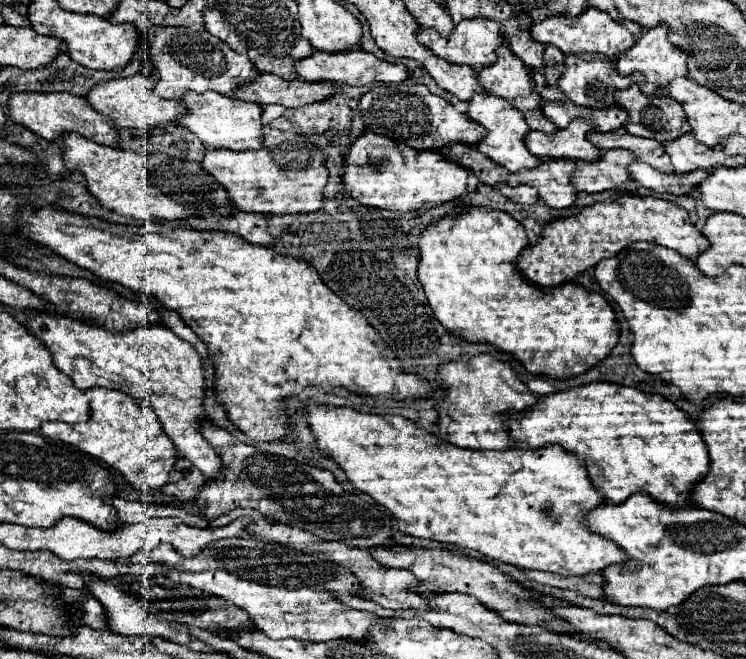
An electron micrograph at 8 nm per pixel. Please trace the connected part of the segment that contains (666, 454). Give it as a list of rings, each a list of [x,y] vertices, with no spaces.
[[[591,382],[585,386],[545,394],[525,410],[523,418],[509,418],[505,424],[509,428],[509,438],[515,444],[525,442],[527,448],[559,444],[567,452],[579,456],[585,462],[585,468],[597,492],[613,504],[625,502],[625,498],[633,492],[647,492],[667,506],[687,506],[689,488],[709,472],[707,446],[701,440],[701,434],[695,428],[693,420],[661,394],[645,394],[631,386]]]

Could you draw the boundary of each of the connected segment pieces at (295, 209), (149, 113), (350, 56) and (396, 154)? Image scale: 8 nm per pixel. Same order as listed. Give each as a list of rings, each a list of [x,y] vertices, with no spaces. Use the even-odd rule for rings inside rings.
[[[265,126],[263,148],[243,152],[207,150],[201,164],[203,170],[211,172],[227,188],[227,196],[243,212],[299,214],[323,208],[323,188],[329,176],[325,154],[295,130],[283,132]]]
[[[127,76],[115,80],[103,80],[91,88],[85,96],[87,102],[105,116],[111,116],[119,128],[153,128],[157,124],[173,122],[179,112],[185,112],[185,106],[179,100],[163,100],[153,92],[155,76]]]
[[[347,50],[347,52],[333,52],[333,54],[331,52],[313,52],[311,56],[307,56],[295,64],[295,72],[303,80],[329,80],[333,84],[349,84],[349,86],[365,86],[371,82],[401,82],[407,78],[405,66],[389,64],[363,50]]]
[[[363,132],[349,146],[349,154],[341,166],[341,180],[345,192],[363,206],[387,208],[395,212],[425,210],[459,198],[461,194],[477,188],[479,180],[467,168],[447,160],[433,150],[413,150],[405,144],[395,144],[387,136]]]

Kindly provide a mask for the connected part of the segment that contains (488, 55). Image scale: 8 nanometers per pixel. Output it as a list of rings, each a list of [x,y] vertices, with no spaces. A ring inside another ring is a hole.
[[[473,18],[473,20],[463,20],[455,26],[455,30],[451,32],[451,36],[439,36],[439,32],[435,32],[433,28],[419,28],[419,42],[425,44],[427,48],[431,48],[439,58],[451,62],[451,64],[483,64],[489,66],[497,60],[497,46],[503,42],[501,36],[501,26],[493,20],[487,18]]]

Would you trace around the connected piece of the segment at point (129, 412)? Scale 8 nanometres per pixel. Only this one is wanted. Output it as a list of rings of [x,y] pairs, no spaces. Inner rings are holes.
[[[91,388],[89,398],[89,420],[87,422],[47,421],[41,425],[41,432],[49,438],[59,438],[71,446],[77,446],[89,456],[103,460],[107,466],[117,470],[135,490],[159,489],[167,482],[167,474],[173,468],[177,450],[157,422],[157,416],[139,406],[131,396],[111,388]],[[115,402],[123,402],[117,406]]]

